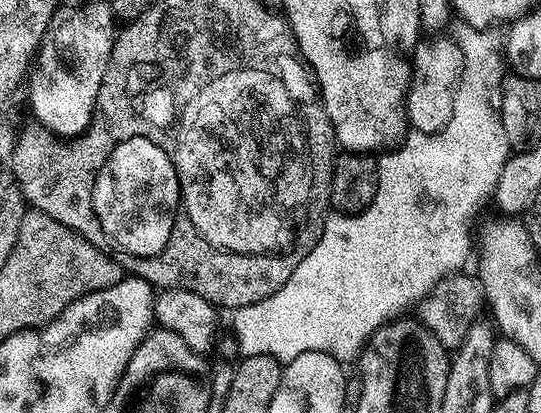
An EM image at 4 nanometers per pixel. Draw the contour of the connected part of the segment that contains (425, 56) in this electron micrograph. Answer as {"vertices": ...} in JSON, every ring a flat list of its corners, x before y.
{"vertices":[[427,37,415,44,409,58,411,80,407,86,407,121,414,130,434,135,449,125,449,117,453,117,453,97,463,72,461,49,454,38]]}

